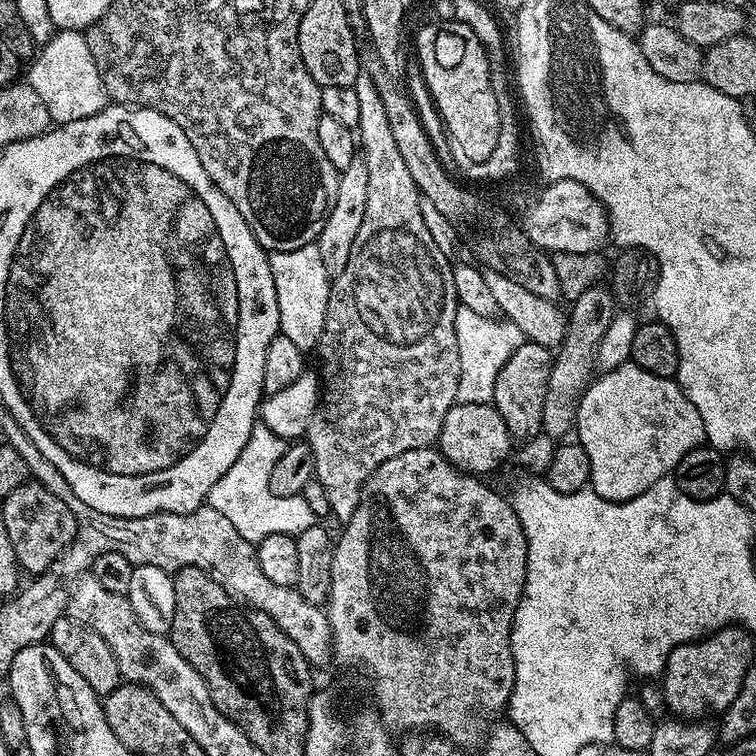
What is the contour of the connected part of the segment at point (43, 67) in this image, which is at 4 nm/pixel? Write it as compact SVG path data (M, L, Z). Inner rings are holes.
M77 29L57 31L27 65L26 82L42 98L53 123L80 121L107 107L107 92L90 54L87 37Z

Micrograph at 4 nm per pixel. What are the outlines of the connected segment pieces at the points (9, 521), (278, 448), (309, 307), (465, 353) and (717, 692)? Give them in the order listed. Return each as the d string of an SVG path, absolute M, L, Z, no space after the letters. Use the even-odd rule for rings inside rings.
M35 482L18 486L18 490L3 497L2 504L2 519L6 522L6 534L10 534L10 546L14 546L16 561L25 573L45 572L71 546L76 532L74 515L70 514L70 510L66 510L66 502L62 502L62 498L54 498L54 494L46 490L46 486ZM48 516L56 516L52 518L54 522L50 522ZM48 526L54 526L62 532L48 532Z
M256 423L234 466L230 466L230 470L226 470L226 474L222 474L218 482L214 482L207 494L207 507L218 510L218 514L223 514L225 518L230 518L230 522L234 522L234 530L238 530L242 538L259 542L270 534L301 532L314 523L312 508L304 501L303 495L278 498L278 494L270 490L270 470L274 470L274 462L282 458L285 447L284 438L274 434L264 423Z
M307 244L298 250L289 252L273 252L269 255L268 265L274 278L274 290L278 294L278 310L280 311L280 332L294 342L294 346L305 350L315 349L320 343L320 335L324 332L324 319L328 305L328 289L330 278L326 274L326 265L322 262L322 254L316 244Z
M462 307L456 309L456 337L458 338L458 358L460 377L458 378L457 404L487 404L494 394L494 382L498 370L506 366L510 354L518 350L526 341L522 330L514 322L497 318L495 315L474 314L474 310Z
M729 626L673 650L662 670L667 711L680 718L698 718L702 712L723 713L742 690L746 670L754 658L752 636L743 626Z

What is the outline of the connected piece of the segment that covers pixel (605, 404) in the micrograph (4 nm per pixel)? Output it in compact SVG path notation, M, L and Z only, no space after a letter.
M631 362L593 379L578 406L574 436L590 460L592 491L617 502L632 500L658 478L675 473L678 462L706 440L694 402L686 398L675 379L650 374Z

